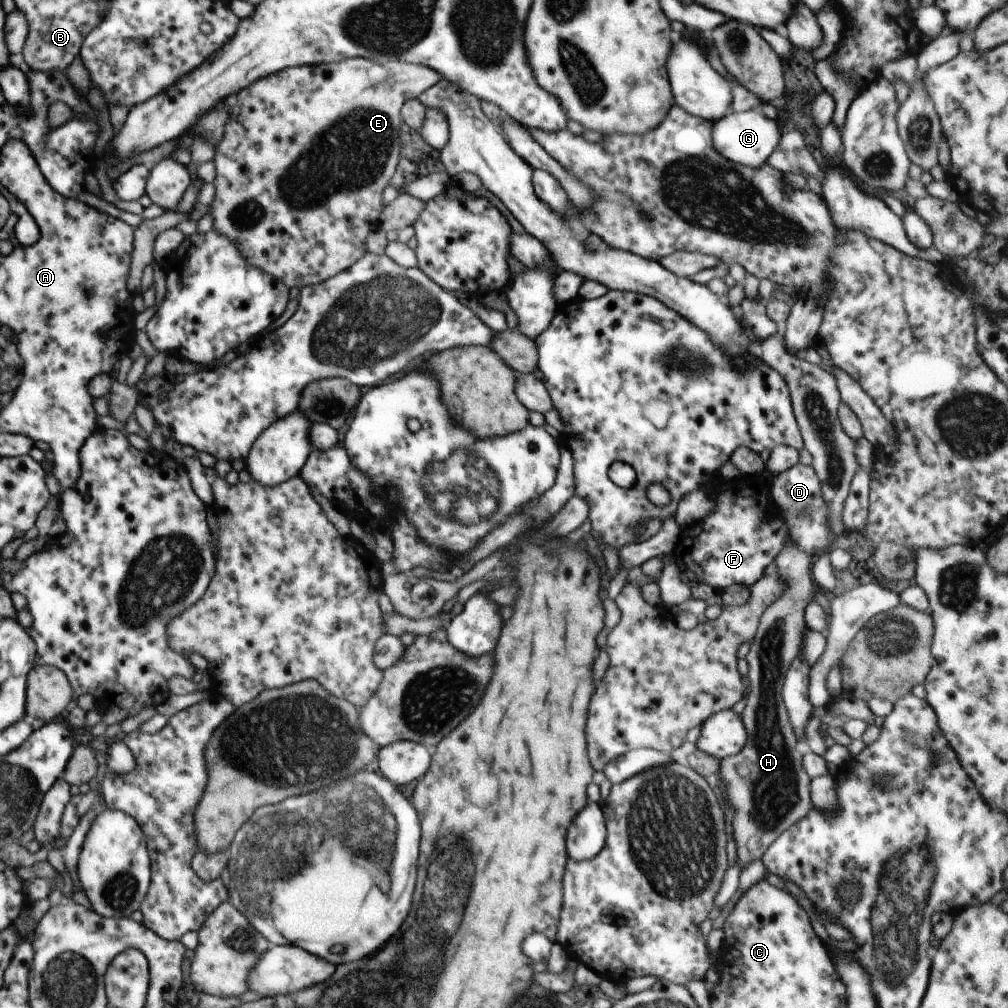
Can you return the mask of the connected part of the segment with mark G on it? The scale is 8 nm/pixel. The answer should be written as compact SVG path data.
M730 108L726 116L713 123L713 147L732 162L752 168L761 167L779 147L782 132L778 122L766 117L760 110L737 113Z

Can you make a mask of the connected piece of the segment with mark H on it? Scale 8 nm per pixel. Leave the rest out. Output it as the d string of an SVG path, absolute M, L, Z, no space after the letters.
M789 540L775 558L774 564L779 578L785 584L783 593L762 613L760 624L747 654L749 664L750 692L746 694L746 706L741 714L747 732L744 748L735 755L719 761L721 778L725 782L728 802L734 808L732 832L737 844L737 862L742 869L751 862L760 861L768 847L793 824L802 820L813 808L810 794L811 778L803 767L803 756L796 749L798 740L792 728L782 691L785 678L792 661L799 654L803 643L803 634L808 629L805 623L805 608L812 602L814 584L810 577L813 563L808 553L799 551Z

